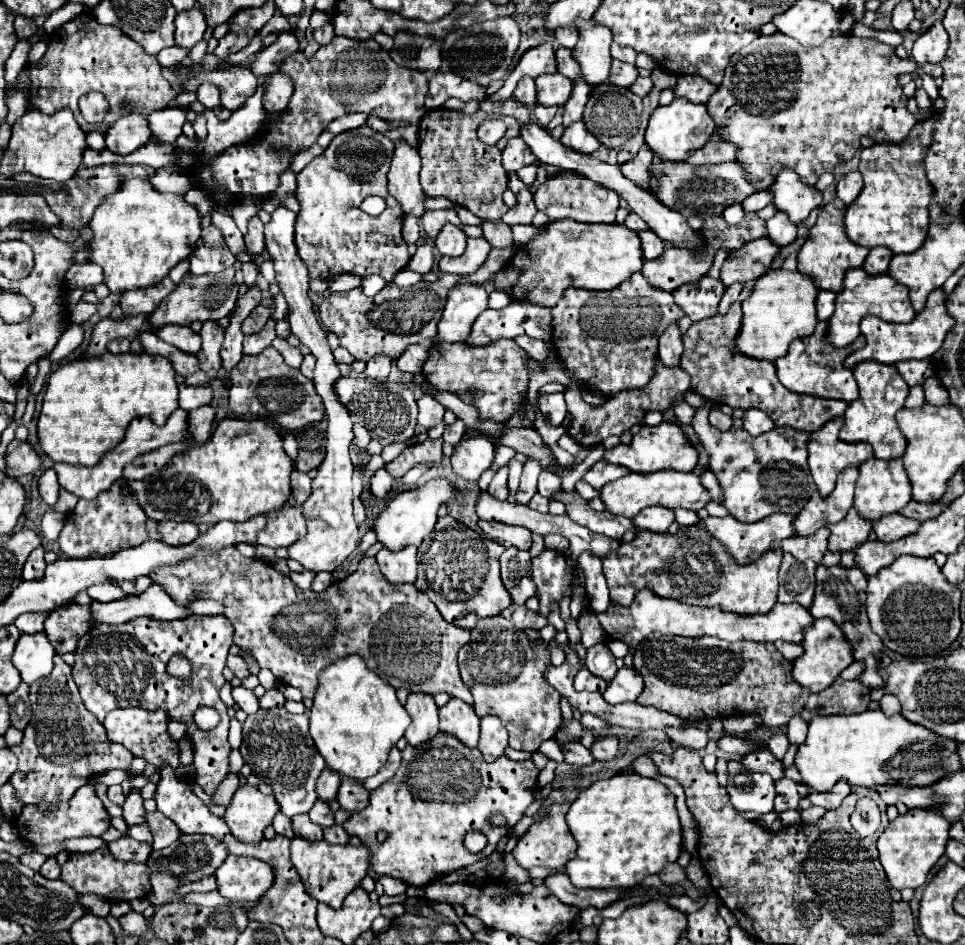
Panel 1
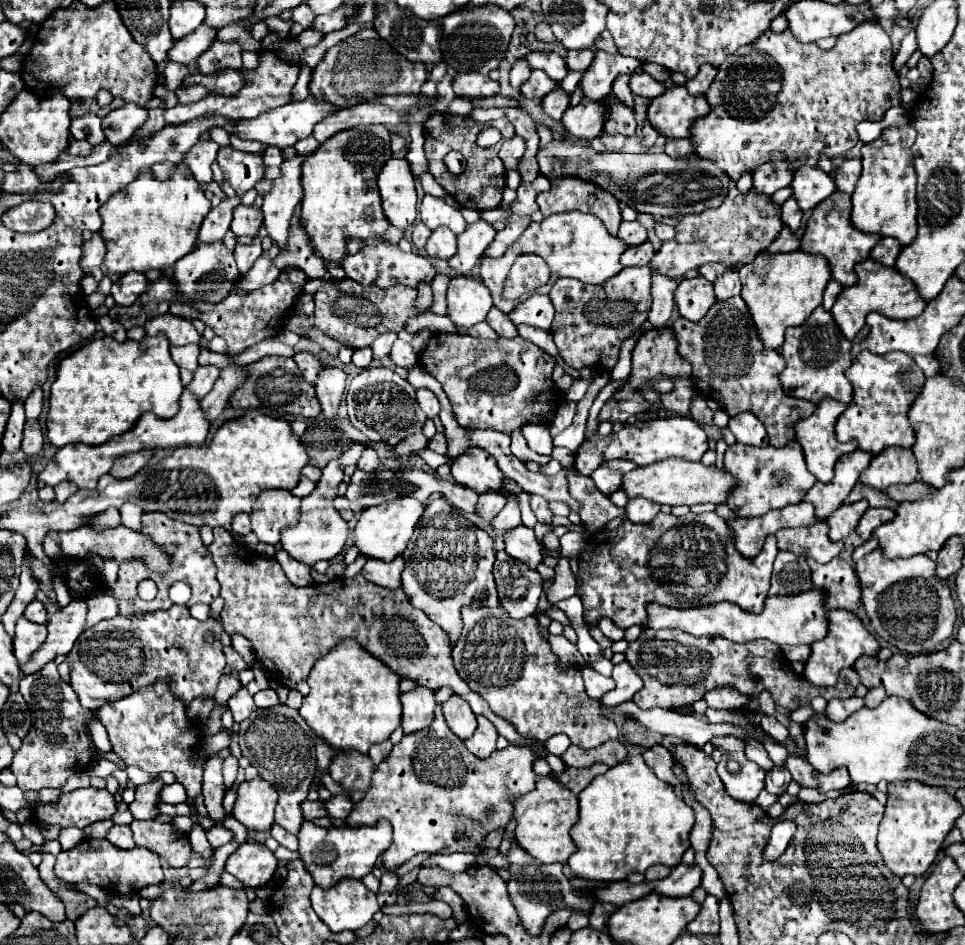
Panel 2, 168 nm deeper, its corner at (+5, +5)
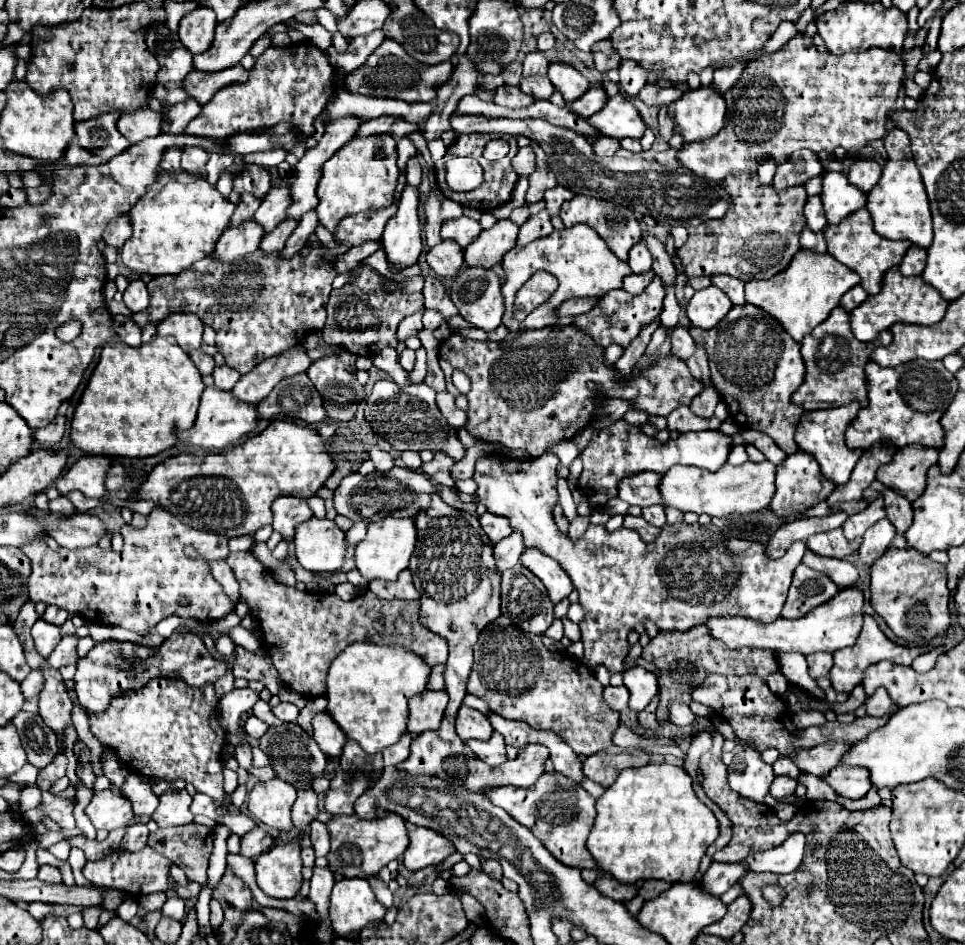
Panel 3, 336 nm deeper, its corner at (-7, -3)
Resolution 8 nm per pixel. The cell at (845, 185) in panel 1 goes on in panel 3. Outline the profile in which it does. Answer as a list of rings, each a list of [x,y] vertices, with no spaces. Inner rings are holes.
[[[855,161],[851,165],[847,177],[849,177],[851,185],[855,185],[863,193],[867,193],[879,181],[879,177],[881,177],[881,165],[877,165],[875,161]]]

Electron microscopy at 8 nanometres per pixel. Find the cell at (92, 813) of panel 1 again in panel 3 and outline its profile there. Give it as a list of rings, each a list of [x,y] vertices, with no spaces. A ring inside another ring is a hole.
[[[95,791],[91,803],[85,807],[85,815],[91,819],[95,829],[119,829],[133,819],[131,801],[115,791]]]

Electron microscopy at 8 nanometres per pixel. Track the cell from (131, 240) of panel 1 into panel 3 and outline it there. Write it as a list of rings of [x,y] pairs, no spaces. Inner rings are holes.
[[[161,173],[153,187],[129,211],[133,235],[121,249],[121,261],[135,273],[177,275],[213,253],[233,211],[235,205],[223,199],[215,185],[205,179],[197,177],[195,181],[181,183],[173,175]]]

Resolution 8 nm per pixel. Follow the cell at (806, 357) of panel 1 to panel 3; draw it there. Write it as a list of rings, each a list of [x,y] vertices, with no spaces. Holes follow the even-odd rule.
[[[841,307],[833,309],[829,319],[825,319],[819,327],[813,329],[813,333],[805,335],[801,341],[801,355],[807,371],[801,387],[793,393],[791,401],[795,405],[805,407],[807,411],[839,407],[851,401],[859,401],[861,407],[865,407],[869,401],[865,391],[863,369],[873,349],[875,349],[875,343],[861,343],[853,339],[853,333],[849,329],[849,313],[843,311]]]

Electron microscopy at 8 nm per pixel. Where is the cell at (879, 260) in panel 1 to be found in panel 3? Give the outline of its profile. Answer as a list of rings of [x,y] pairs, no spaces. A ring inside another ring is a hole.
[[[909,247],[909,251],[905,253],[903,261],[899,263],[899,271],[901,275],[909,277],[909,275],[921,275],[921,271],[925,269],[925,255],[927,251],[921,247]]]

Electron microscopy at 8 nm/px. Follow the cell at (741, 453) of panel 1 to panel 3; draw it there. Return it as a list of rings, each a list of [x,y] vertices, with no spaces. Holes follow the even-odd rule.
[[[797,451],[793,455],[789,455],[781,465],[777,465],[775,487],[777,487],[777,491],[775,491],[767,509],[785,521],[799,517],[799,515],[805,515],[811,507],[825,501],[827,495],[835,489],[833,483],[829,483],[829,479],[825,479],[821,475],[821,469],[817,467],[817,461],[813,459],[813,455],[809,455],[805,451]]]

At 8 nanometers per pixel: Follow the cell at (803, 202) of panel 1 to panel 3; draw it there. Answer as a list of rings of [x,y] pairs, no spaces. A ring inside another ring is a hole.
[[[823,173],[821,201],[825,209],[827,223],[839,223],[845,215],[851,215],[861,205],[865,205],[865,193],[857,191],[843,173]]]

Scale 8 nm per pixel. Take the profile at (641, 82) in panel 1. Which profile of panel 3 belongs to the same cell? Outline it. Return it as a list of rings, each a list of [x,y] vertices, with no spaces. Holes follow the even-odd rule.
[[[647,83],[641,91],[639,91],[639,99],[645,103],[645,105],[651,105],[651,107],[665,107],[665,105],[671,105],[675,103],[677,99],[681,99],[681,91],[677,87],[657,87],[653,83]]]

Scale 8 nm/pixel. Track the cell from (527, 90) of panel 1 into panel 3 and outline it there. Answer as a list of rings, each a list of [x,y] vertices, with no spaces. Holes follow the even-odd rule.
[[[529,53],[523,61],[523,75],[545,75],[545,67],[549,67],[549,59],[543,53]]]

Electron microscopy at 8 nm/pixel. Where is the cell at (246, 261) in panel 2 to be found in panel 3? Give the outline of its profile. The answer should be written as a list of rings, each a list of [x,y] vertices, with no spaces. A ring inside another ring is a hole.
[[[283,221],[283,223],[281,223],[281,225],[277,225],[269,235],[265,235],[265,237],[263,237],[263,241],[261,241],[259,249],[261,249],[263,253],[267,253],[267,255],[281,251],[281,249],[285,247],[285,241],[287,241],[287,237],[291,235],[291,231],[293,231],[293,227],[295,227],[295,225],[297,225],[297,223]]]

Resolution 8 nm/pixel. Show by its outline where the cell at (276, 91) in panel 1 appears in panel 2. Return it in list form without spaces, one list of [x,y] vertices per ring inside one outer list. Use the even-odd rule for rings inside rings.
[[[261,49],[257,67],[255,69],[241,69],[245,85],[239,93],[235,93],[231,97],[219,95],[219,93],[209,93],[205,99],[201,99],[197,103],[175,105],[175,107],[165,111],[165,121],[169,125],[177,125],[177,123],[187,123],[187,121],[193,121],[193,119],[199,119],[199,117],[205,117],[205,115],[221,115],[221,117],[227,117],[227,119],[253,119],[253,117],[257,117],[257,115],[261,115],[269,109],[275,109],[275,107],[291,101],[291,97],[293,97],[291,89],[297,83],[299,71],[301,71],[301,65],[287,63],[287,61],[279,59],[275,55],[275,51]]]

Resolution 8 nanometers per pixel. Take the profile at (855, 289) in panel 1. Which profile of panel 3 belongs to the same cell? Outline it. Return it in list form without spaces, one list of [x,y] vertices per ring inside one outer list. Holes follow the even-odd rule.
[[[891,267],[881,283],[881,291],[873,297],[867,297],[859,307],[855,307],[851,317],[851,331],[859,341],[875,341],[883,329],[889,329],[893,323],[917,323],[917,325],[933,325],[943,319],[947,301],[941,299],[939,291],[933,291],[921,277],[901,277],[897,267]]]

